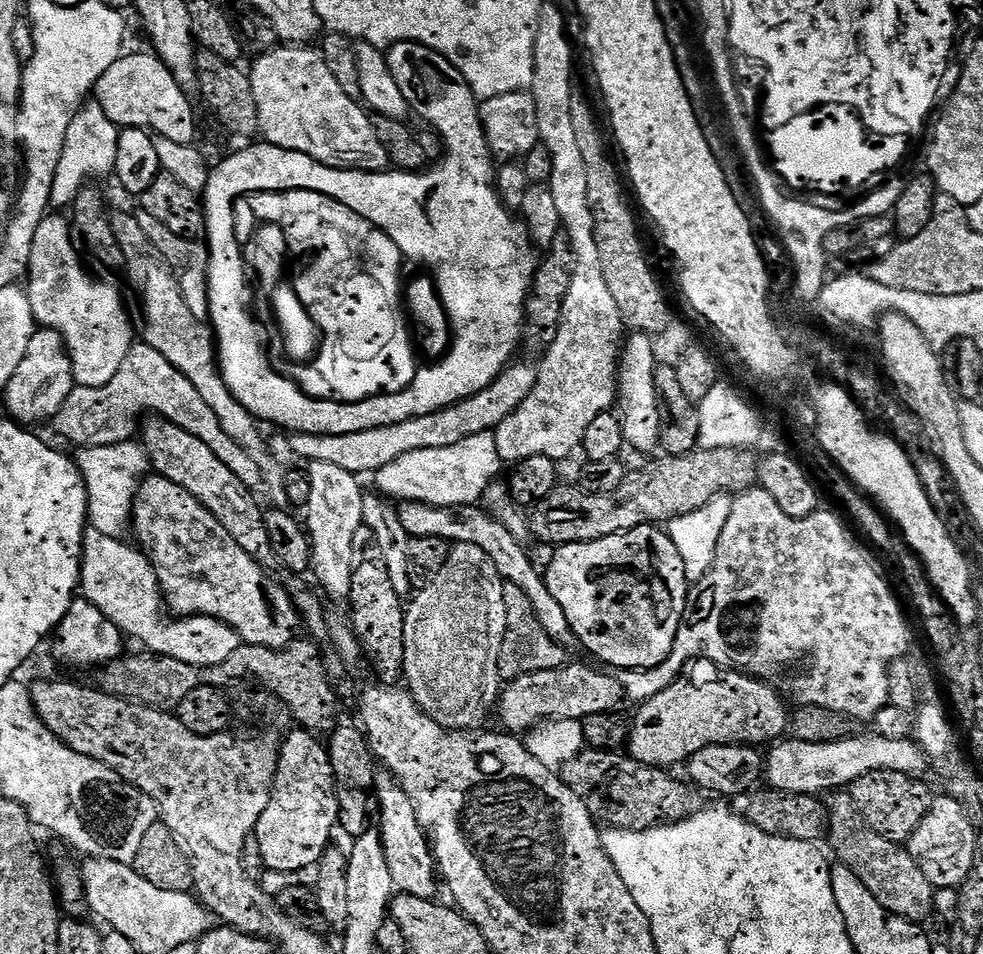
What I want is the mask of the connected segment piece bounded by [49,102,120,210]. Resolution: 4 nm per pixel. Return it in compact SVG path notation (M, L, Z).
M88 102L80 108L66 132L62 157L59 159L58 170L55 171L54 186L51 187L51 209L67 209L85 184L91 181L88 179L111 175L115 171L119 133L119 127L110 122L100 104Z

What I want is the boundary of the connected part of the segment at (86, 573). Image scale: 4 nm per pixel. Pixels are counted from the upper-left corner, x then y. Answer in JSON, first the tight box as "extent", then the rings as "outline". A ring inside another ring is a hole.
{"extent":[79,527,241,668],"outline":[[[85,527],[79,586],[83,599],[98,606],[98,610],[102,610],[102,614],[106,614],[125,637],[141,640],[149,653],[178,658],[178,662],[199,668],[226,662],[226,658],[241,646],[239,634],[224,620],[216,620],[213,616],[169,619],[154,566],[139,547],[129,544],[102,534],[102,530]]]}

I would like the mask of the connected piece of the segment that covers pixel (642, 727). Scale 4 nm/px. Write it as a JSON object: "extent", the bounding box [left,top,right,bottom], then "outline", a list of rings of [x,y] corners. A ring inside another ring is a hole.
{"extent":[626,660,790,770],"outline":[[[693,660],[681,672],[678,679],[670,686],[666,686],[666,690],[662,690],[658,694],[654,694],[654,698],[643,701],[639,705],[640,708],[636,712],[636,717],[631,717],[630,727],[628,729],[628,738],[626,741],[627,755],[631,756],[633,760],[637,760],[640,764],[646,766],[654,766],[655,768],[662,768],[665,770],[675,769],[675,764],[683,765],[694,754],[698,754],[698,750],[706,750],[715,744],[747,744],[749,746],[767,745],[769,742],[776,742],[781,739],[789,731],[790,708],[782,699],[779,692],[770,685],[765,684],[763,680],[755,680],[752,676],[746,676],[743,672],[733,672],[731,668],[719,668],[714,662],[709,660]]]}

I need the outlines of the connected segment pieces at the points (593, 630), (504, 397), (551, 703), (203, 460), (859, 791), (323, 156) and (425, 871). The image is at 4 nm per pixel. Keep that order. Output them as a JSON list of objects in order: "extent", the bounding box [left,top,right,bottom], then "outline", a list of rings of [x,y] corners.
[{"extent":[546,524,690,670],"outline":[[[643,524],[629,532],[585,544],[561,544],[553,552],[556,553],[548,564],[548,572],[546,568],[548,589],[558,598],[562,610],[566,610],[566,618],[585,650],[597,656],[601,665],[613,664],[616,670],[653,668],[662,663],[674,646],[690,591],[682,554],[678,554],[678,546],[674,546],[667,531],[660,526]]]},{"extent":[291,364,537,474],"outline":[[[516,364],[504,369],[496,381],[486,390],[473,396],[467,396],[457,404],[451,404],[437,412],[422,414],[418,418],[410,418],[401,424],[378,426],[370,430],[358,430],[354,434],[326,434],[310,436],[296,434],[291,437],[294,454],[304,462],[330,462],[330,466],[339,466],[353,474],[368,472],[375,474],[382,470],[394,458],[402,458],[402,454],[410,454],[410,450],[438,449],[452,446],[454,442],[462,442],[462,438],[470,438],[474,434],[492,432],[507,416],[514,414],[518,406],[534,390],[536,385],[537,365]]]},{"extent":[498,662,625,734],"outline":[[[568,662],[564,667],[540,670],[538,673],[526,673],[517,680],[509,680],[503,685],[498,701],[500,720],[507,731],[512,734],[524,734],[528,729],[536,727],[541,720],[584,720],[590,714],[602,714],[619,709],[620,700],[625,699],[619,679],[615,675],[607,676],[599,667],[591,668],[588,664]]]},{"extent":[142,415,280,574],"outline":[[[149,415],[145,420],[148,421],[142,424],[142,443],[151,471],[194,494],[194,498],[198,498],[198,502],[202,502],[202,506],[206,506],[206,510],[222,522],[226,534],[230,534],[230,538],[234,538],[234,542],[238,542],[238,546],[242,546],[254,562],[258,562],[269,574],[279,573],[280,563],[266,535],[265,509],[260,508],[259,502],[252,497],[253,493],[240,481],[238,474],[234,474],[234,470],[230,470],[230,466],[226,466],[226,462],[222,462],[222,458],[218,458],[206,442],[202,442],[202,438],[194,438],[190,430],[182,430],[182,426],[174,426],[174,422],[161,416]]]},{"extent":[846,770,934,846],"outline":[[[894,770],[862,774],[862,778],[848,785],[846,792],[847,795],[852,795],[851,807],[859,813],[867,827],[901,846],[907,845],[914,830],[918,830],[918,822],[926,818],[928,807],[932,805],[934,799],[933,793],[928,793],[927,786],[920,781],[920,778]]]},{"extent":[250,46,390,171],"outline":[[[277,46],[255,57],[256,65],[250,68],[250,75],[258,106],[259,135],[282,150],[306,154],[331,168],[385,171],[390,161],[382,142],[378,142],[378,134],[374,134],[372,116],[343,92],[323,55],[314,49]]]},{"extent":[376,770,438,900],"outline":[[[387,770],[376,773],[376,802],[378,805],[378,831],[382,850],[386,854],[386,866],[390,869],[392,887],[401,896],[436,900],[438,869],[432,846],[428,842],[418,816],[414,814],[413,803],[395,776]]]}]

